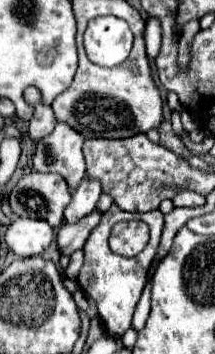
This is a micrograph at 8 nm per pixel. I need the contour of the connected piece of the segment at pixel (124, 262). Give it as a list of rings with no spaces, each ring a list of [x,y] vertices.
[[[111,205],[111,209],[101,217],[101,223],[91,231],[87,243],[83,247],[84,251],[84,263],[80,270],[79,277],[77,277],[77,283],[79,287],[85,291],[87,297],[91,297],[97,305],[97,311],[99,311],[99,317],[103,319],[107,331],[115,337],[121,337],[129,327],[131,327],[131,317],[133,317],[133,309],[141,297],[141,291],[143,291],[143,285],[147,281],[147,269],[151,267],[151,261],[155,257],[155,251],[159,247],[159,239],[161,239],[161,229],[164,226],[164,214],[157,209],[157,211],[149,211],[146,213],[137,213],[137,219],[143,219],[143,222],[147,223],[150,229],[150,239],[145,249],[127,259],[127,257],[121,257],[113,253],[107,245],[107,239],[109,239],[111,230],[115,223],[119,221],[129,221],[131,219],[131,213],[125,213],[121,211],[117,205]]]

